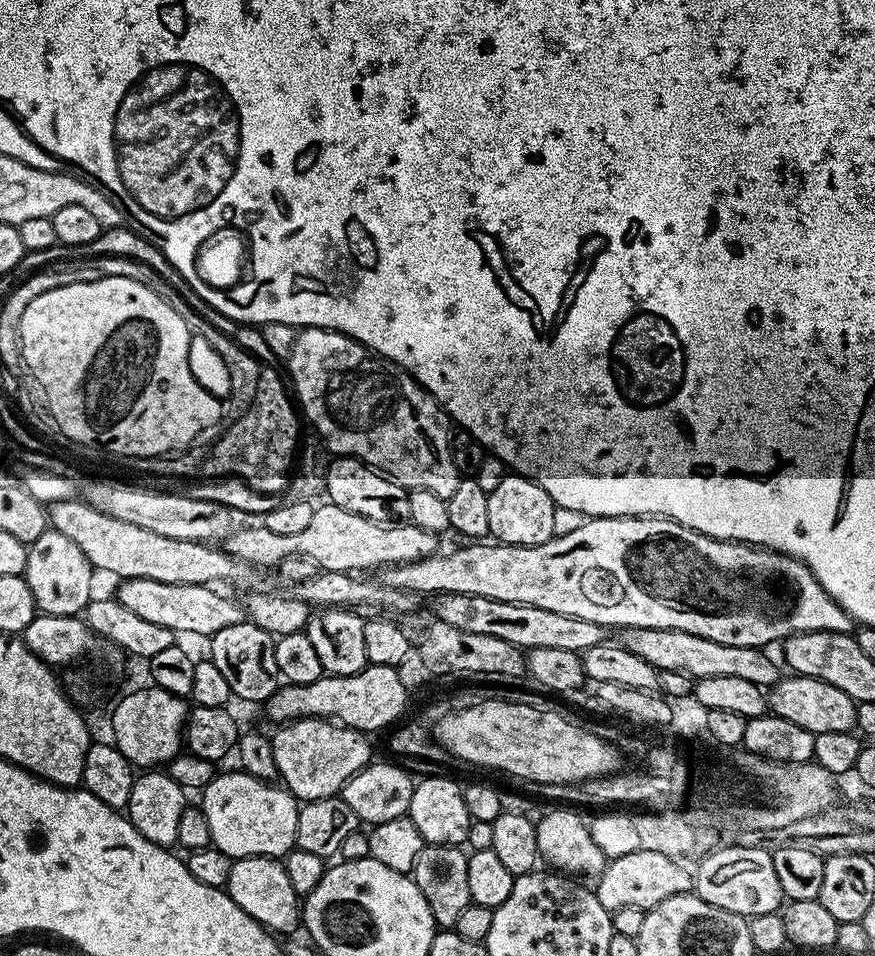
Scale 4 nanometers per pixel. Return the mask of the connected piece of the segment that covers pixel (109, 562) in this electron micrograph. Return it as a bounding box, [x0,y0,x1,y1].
[47,498,261,586]

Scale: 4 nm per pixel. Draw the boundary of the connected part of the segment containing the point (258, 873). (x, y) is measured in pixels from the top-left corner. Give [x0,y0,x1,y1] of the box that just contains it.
[226,856,302,934]

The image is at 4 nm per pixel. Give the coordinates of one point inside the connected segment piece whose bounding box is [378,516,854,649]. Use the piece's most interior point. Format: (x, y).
(631, 571)

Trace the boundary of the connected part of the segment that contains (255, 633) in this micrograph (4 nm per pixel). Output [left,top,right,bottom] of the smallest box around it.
[210,622,278,705]

